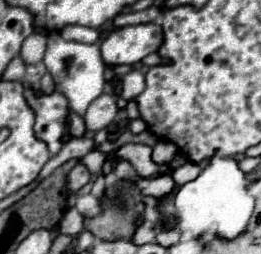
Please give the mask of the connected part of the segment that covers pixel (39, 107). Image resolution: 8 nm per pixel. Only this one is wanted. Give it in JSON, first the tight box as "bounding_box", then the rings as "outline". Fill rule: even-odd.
{"bounding_box":[25,90,69,154],"outline":[[[25,90],[25,98],[35,112],[35,134],[47,142],[49,150],[57,154],[61,150],[61,136],[65,134],[65,120],[69,116],[67,98],[61,92],[49,96],[35,96],[33,90]]]}

